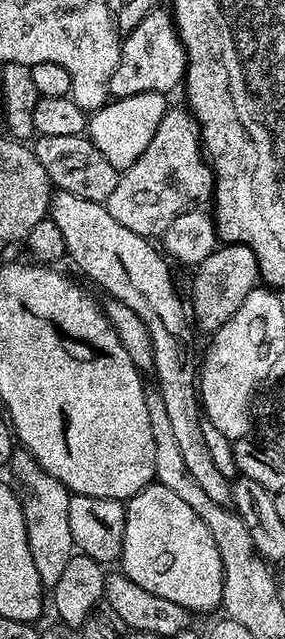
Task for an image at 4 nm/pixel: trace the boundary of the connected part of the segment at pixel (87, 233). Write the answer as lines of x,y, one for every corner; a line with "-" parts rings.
57,190
50,197
48,217
55,224
55,228
59,228
59,232
63,232
68,261
73,261
87,277
93,278
95,285
102,286
108,297
127,304
127,308
131,308
135,312
135,316
139,316
139,320
143,320
143,324
147,324
147,332
153,341
152,371
155,375
157,374
155,388
163,396
163,405
167,407
167,417
172,425
173,435
177,438
183,460
187,463
191,476
195,476
199,488
203,488
203,492
207,492
207,496
211,496
211,500
215,500
215,504
228,507
233,500
231,482
230,479
223,476
223,472
219,472
219,468
215,468
215,460
211,460
207,444
203,441
201,428
203,411
199,401
199,368
196,359
193,360
193,338
189,335
191,322
187,317
186,303
185,306
181,303
181,294
177,291
176,284
173,283
173,274
169,271
170,263
167,261
166,255
150,239
131,232
131,228
123,228
123,224
119,224
119,220
115,220
115,216
111,216
108,205
83,200
83,196
71,196
71,192

